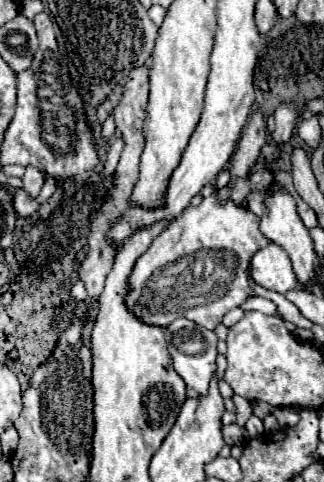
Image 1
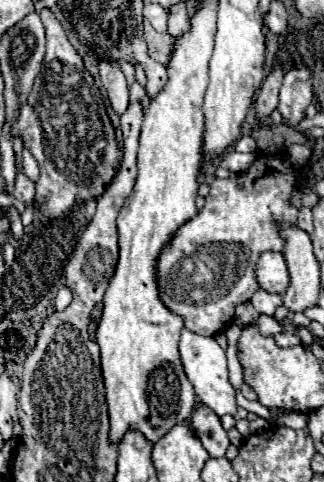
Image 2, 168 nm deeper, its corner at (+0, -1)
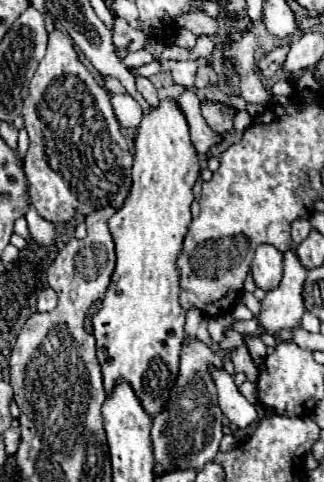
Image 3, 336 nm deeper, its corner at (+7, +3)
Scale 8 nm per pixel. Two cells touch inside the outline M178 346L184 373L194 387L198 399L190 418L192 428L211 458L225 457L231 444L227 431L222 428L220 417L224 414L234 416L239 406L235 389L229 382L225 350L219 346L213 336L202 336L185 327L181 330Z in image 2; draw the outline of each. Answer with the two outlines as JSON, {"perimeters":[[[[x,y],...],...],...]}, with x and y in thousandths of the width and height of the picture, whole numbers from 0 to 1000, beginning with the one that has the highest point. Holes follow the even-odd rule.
{"perimeters":[[[[571,678],[559,685],[549,718],[568,774],[599,803],[608,828],[636,838],[673,865],[691,859],[722,863],[738,840],[725,807],[707,793],[694,726],[676,718],[657,697],[623,697]]],[[[608,832],[586,873],[651,950],[694,948],[704,927],[713,925],[701,894],[685,888],[679,871],[636,838]]]]}

